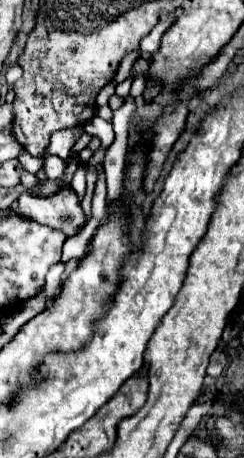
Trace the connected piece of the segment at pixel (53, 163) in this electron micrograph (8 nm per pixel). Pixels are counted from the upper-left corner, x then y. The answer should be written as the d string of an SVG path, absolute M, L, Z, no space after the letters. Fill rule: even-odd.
M56 155L46 157L46 161L44 161L44 171L46 171L46 175L48 175L50 179L60 179L62 173L64 173L64 169L66 169L66 161L64 161L64 159L60 159L60 157L56 157Z

